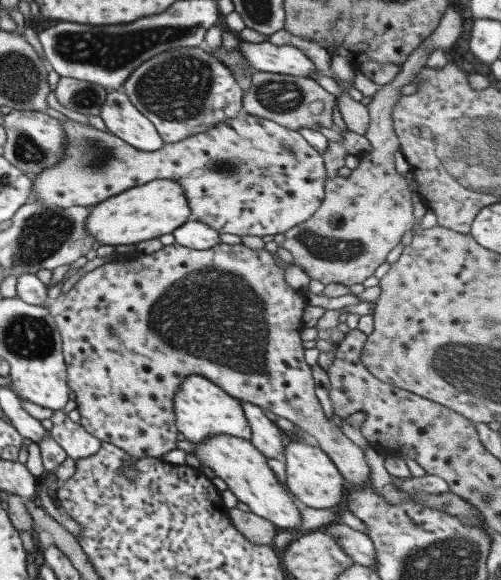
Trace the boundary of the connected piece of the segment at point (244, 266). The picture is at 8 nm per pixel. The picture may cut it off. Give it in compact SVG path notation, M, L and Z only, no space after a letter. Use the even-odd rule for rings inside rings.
M174 242L172 245L166 247L162 246L154 253L148 255L142 254L136 259L124 261L121 263L107 262L103 265L88 271L86 275L82 275L75 286L69 291L60 293L55 299L48 301L45 308L48 309L51 319L56 325L56 331L60 335L62 355L64 358L66 368L66 385L68 389L72 389L76 393L74 401L75 407L79 411L78 423L90 435L96 437L101 442L108 442L124 452L130 454L132 459L140 459L141 457L155 457L160 458L166 452L176 448L176 433L175 415L173 412L173 392L176 391L178 384L182 383L186 377L200 376L214 385L217 385L223 392L226 392L233 398L238 400L250 402L252 405L257 405L263 411L271 411L278 417L288 419L298 429L308 433L310 437L316 439L318 447L330 458L338 473L345 479L348 486L356 487L363 485L364 481L368 481L369 467L367 466L363 449L356 446L348 437L344 436L340 428L336 426L332 420L326 418L322 412L320 402L314 396L314 383L310 371L310 366L304 362L302 356L302 345L300 344L300 331L302 329L303 321L301 320L302 312L306 303L304 301L301 291L292 289L286 281L284 281L284 270L276 265L276 259L272 257L264 248L259 251L252 251L244 245L225 245L225 243L218 242L218 245L210 247L209 249L194 250L178 245ZM92 397L104 397L106 399L106 409L112 407L112 413L116 415L114 419L108 419L108 425L112 431L102 431L102 425L106 425L102 421L102 403L104 401L92 401Z

